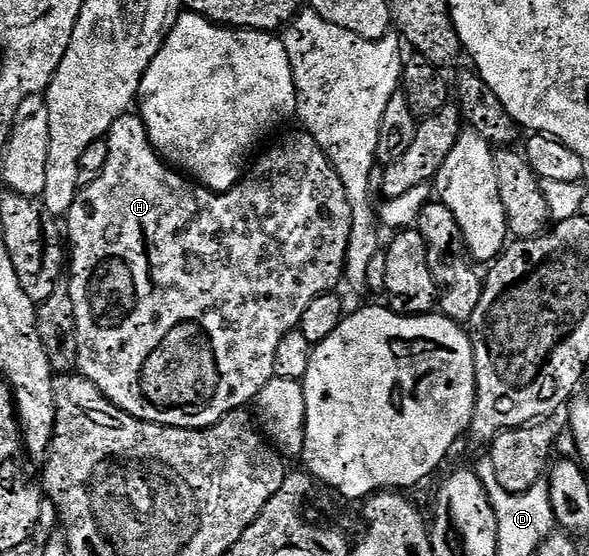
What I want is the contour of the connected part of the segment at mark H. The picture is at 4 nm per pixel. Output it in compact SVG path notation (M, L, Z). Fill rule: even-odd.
M127 112L120 115L112 124L105 141L108 144L108 164L104 164L96 181L79 189L70 213L64 218L64 230L68 235L68 278L70 274L68 289L72 296L78 333L77 373L83 374L88 381L96 384L98 390L109 402L115 402L124 412L140 420L185 430L203 430L216 424L228 412L241 410L253 403L260 388L264 388L264 384L268 384L268 380L274 377L274 357L276 348L280 346L280 340L284 340L288 332L301 327L302 316L308 304L312 304L312 300L316 300L322 294L337 291L339 289L337 286L343 285L346 253L352 232L352 208L346 189L340 176L334 170L334 166L330 163L330 159L318 147L318 141L302 128L298 128L295 134L284 135L275 146L267 145L253 159L242 181L230 190L225 190L223 194L215 194L214 191L207 190L205 186L199 186L197 182L171 168L159 158L154 147L150 145L150 137L146 135L146 126L137 113ZM182 326L198 328L194 334L186 334L188 340L194 342L196 346L194 352L186 354L180 350L174 356L174 362L150 362L146 368L148 372L146 378L150 376L152 378L146 384L152 392L148 394L146 390L146 394L142 394L142 400L140 400L140 372L144 368L144 362L156 348L164 346L164 342L168 340L172 332L176 332Z

